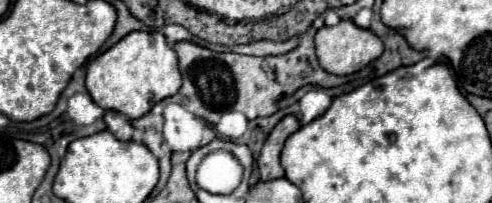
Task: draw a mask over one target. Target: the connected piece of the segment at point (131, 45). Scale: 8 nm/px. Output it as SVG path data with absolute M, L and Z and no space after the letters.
M133 31L89 61L85 85L93 101L103 109L119 111L131 121L139 119L149 113L155 103L179 91L181 71L177 53L161 31Z

